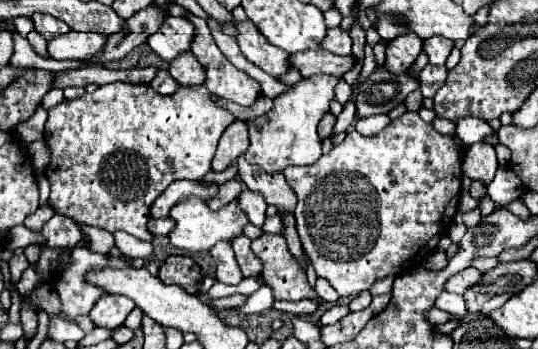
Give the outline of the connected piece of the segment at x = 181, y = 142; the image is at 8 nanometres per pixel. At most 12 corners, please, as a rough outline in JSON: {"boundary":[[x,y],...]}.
{"boundary":[[206,86],[48,108],[56,214],[152,242],[236,118]]}

